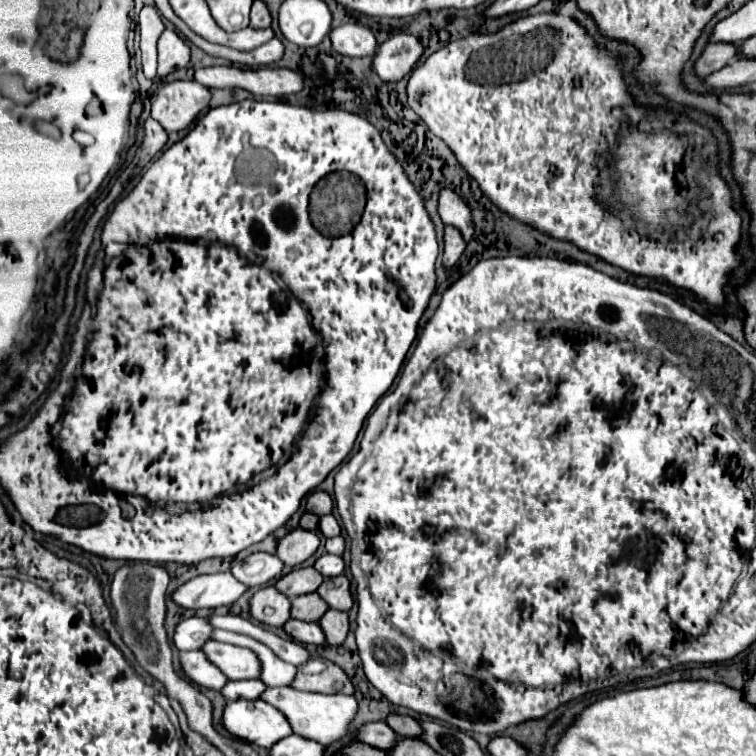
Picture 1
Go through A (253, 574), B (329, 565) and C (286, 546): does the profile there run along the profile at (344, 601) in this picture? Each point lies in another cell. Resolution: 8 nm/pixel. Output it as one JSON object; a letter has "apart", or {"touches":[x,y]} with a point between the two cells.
{"A":"apart","B":{"touches":[335,576]},"C":"apart"}

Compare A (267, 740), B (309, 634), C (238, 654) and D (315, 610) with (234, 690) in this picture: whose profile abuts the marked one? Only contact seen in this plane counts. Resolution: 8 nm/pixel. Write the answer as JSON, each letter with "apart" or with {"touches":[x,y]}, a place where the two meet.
{"A":{"touches":[243,698]},"B":"apart","C":{"touches":[244,679]},"D":"apart"}

